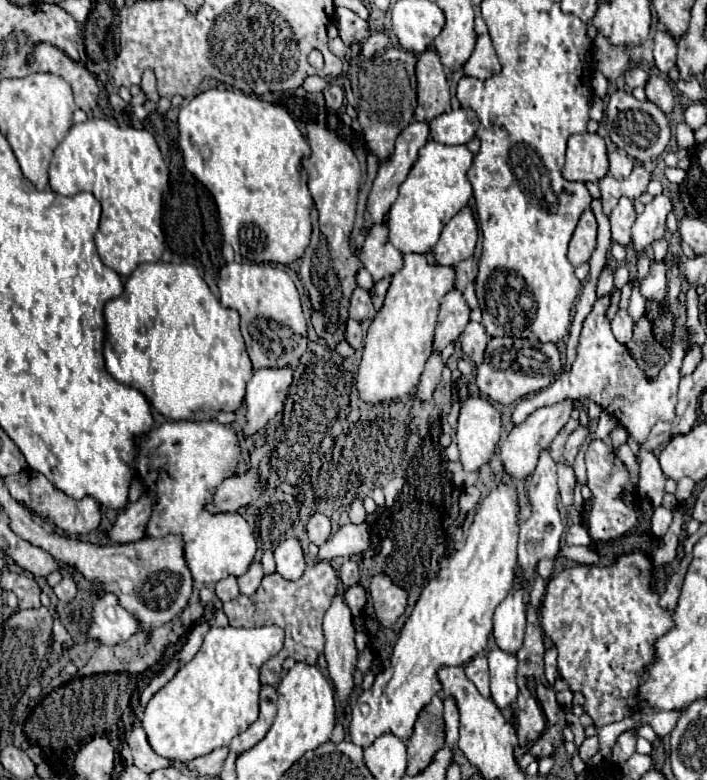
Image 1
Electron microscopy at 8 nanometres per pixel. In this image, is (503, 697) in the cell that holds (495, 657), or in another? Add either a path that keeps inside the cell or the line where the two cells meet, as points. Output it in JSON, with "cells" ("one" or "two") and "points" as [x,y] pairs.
{"cells":"one","points":[[498,675]]}

